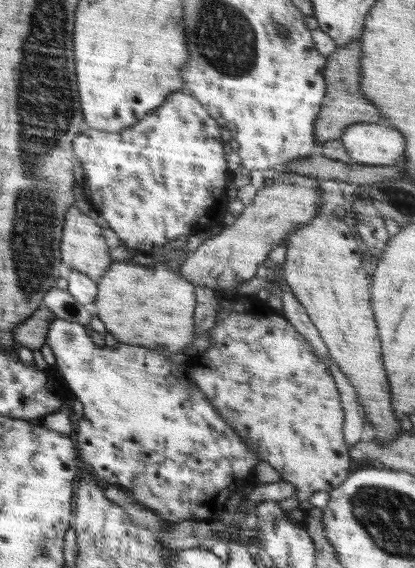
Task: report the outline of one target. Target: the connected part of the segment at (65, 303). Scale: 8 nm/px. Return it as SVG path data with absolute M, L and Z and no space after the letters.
M53 288L43 300L40 308L49 308L55 316L66 321L73 321L83 325L89 326L92 319L92 310L88 306L77 302L68 290L60 290Z

